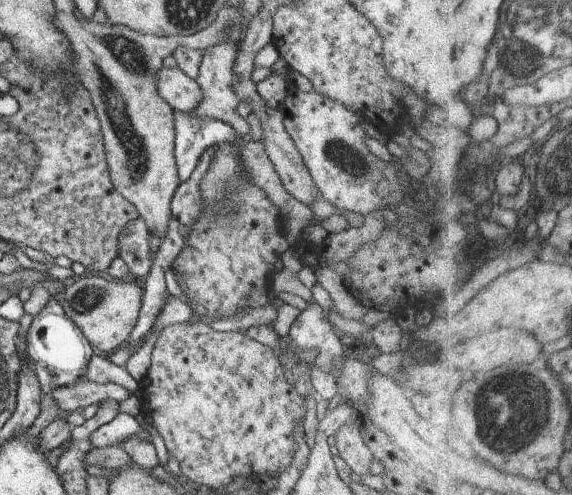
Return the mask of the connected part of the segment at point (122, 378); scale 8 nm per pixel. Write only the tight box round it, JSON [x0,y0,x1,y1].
[84,352,139,394]

